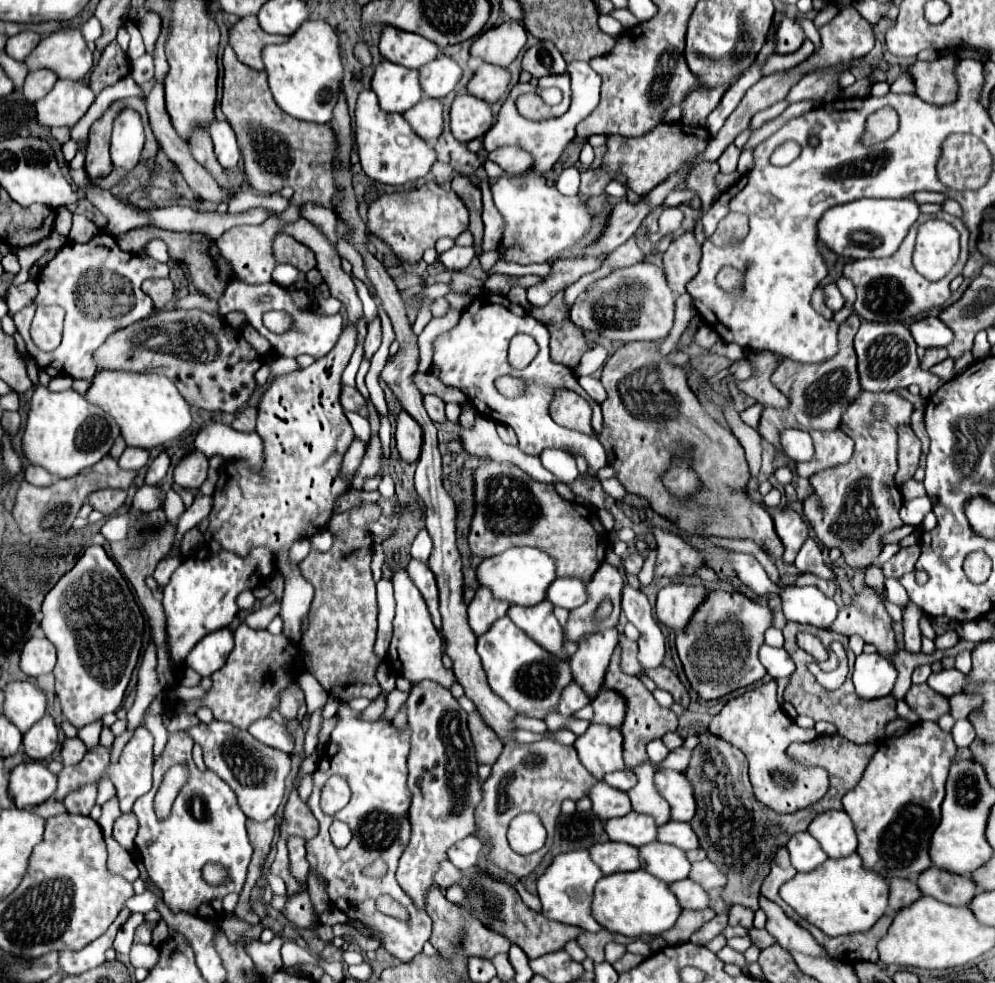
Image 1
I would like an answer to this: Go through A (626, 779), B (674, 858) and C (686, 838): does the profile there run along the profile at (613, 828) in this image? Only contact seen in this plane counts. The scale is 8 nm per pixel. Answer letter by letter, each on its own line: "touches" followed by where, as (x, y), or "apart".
A: apart
B: touches (646, 844)
C: touches (654, 832)

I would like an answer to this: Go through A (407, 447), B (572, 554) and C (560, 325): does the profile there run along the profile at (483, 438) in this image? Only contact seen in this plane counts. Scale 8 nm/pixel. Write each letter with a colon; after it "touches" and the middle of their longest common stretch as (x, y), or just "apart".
A: apart
B: touches (519, 468)
C: apart

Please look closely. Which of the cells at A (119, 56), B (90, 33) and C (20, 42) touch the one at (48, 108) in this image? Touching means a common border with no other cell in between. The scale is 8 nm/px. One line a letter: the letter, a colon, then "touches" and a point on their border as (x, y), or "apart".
A: touches (90, 88)
B: apart
C: apart

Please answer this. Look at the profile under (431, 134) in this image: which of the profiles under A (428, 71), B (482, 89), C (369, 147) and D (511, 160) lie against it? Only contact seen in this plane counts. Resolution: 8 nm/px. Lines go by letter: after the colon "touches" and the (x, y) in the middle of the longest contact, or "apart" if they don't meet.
A: touches (433, 98)
B: apart
C: touches (415, 132)
D: apart

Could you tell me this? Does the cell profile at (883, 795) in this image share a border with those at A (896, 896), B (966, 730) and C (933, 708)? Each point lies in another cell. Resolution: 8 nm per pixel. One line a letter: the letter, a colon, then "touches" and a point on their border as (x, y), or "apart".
A: touches (901, 877)
B: touches (953, 740)
C: touches (927, 720)

